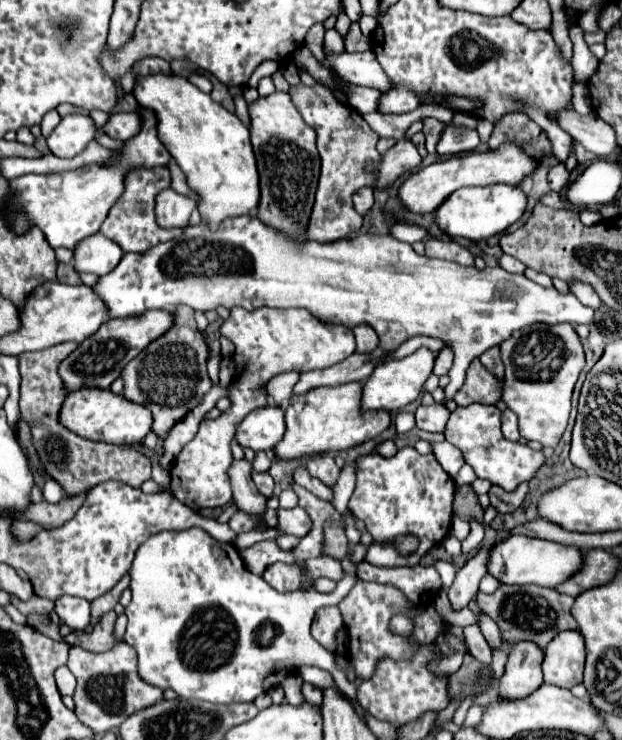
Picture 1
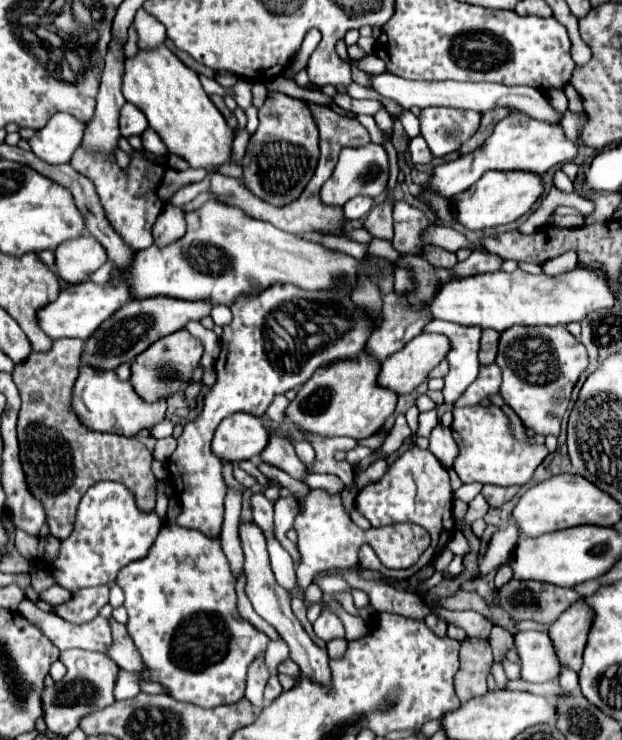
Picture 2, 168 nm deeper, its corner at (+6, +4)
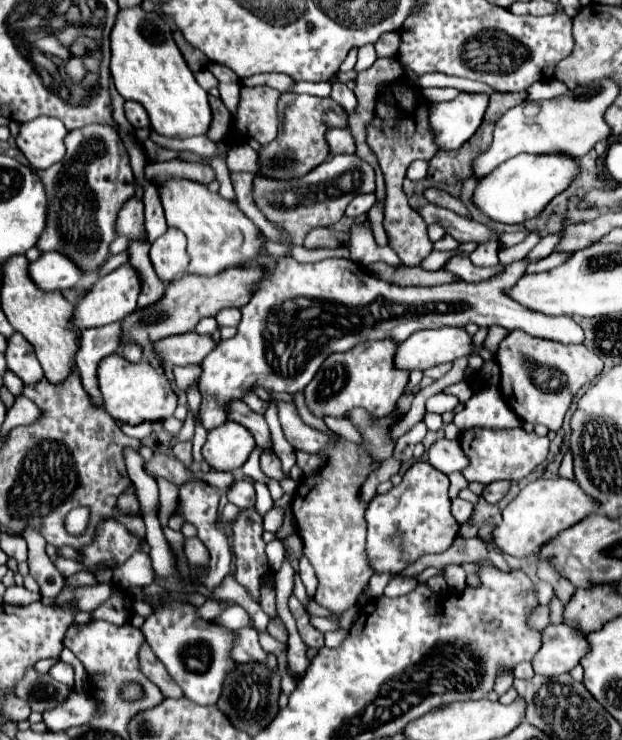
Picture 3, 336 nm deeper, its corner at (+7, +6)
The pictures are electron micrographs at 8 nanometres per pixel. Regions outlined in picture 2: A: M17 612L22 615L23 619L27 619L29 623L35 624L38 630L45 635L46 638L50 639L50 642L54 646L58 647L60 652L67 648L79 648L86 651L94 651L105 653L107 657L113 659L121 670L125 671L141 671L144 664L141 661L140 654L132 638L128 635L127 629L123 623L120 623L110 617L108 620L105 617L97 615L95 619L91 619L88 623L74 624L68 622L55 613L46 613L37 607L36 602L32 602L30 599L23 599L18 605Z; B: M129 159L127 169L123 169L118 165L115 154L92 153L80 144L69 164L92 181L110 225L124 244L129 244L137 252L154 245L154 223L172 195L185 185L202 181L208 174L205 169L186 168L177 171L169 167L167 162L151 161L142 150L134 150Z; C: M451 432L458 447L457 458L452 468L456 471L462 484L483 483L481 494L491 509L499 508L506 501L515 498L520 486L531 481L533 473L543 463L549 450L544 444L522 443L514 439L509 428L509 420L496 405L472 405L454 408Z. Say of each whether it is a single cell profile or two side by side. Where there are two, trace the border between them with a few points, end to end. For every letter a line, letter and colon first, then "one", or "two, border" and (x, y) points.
A: two, border (108, 620), (111, 641), (105, 653)
B: one
C: two, border (483, 485), (488, 483), (499, 486), (509, 486), (511, 484), (519, 486)

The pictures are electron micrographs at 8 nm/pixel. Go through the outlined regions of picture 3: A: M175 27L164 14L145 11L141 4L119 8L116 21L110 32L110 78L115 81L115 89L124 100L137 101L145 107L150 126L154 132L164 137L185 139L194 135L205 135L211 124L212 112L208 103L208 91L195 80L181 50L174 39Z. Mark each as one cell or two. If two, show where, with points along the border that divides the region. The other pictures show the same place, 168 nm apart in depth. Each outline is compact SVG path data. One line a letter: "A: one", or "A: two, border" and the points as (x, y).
A: one

